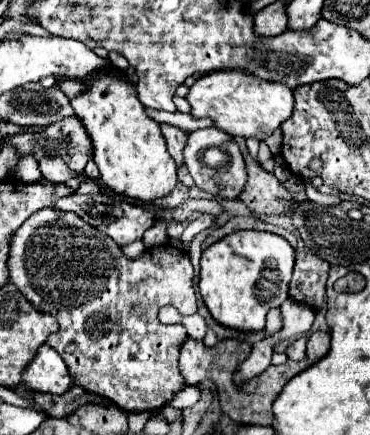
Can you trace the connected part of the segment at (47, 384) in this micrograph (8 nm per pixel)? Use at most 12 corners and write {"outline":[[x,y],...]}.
{"outline":[[47,344],[23,382],[59,396],[75,386],[63,358]]}

